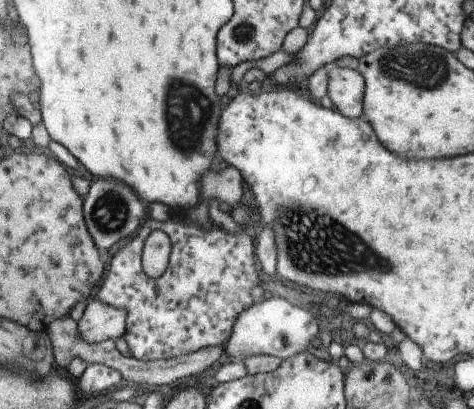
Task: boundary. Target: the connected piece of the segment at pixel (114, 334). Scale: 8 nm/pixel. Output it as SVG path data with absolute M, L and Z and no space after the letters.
M91 299L85 316L78 322L80 334L92 344L117 340L128 331L128 310L114 308L110 303Z

